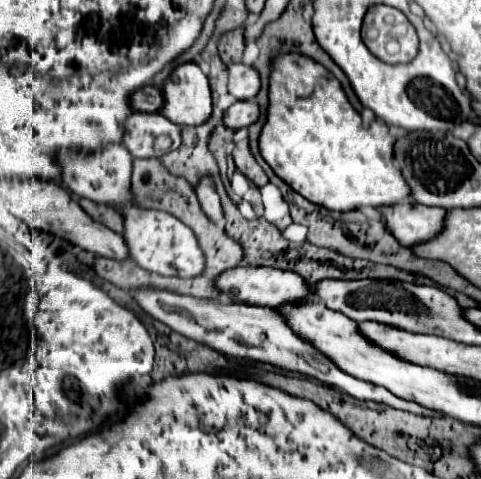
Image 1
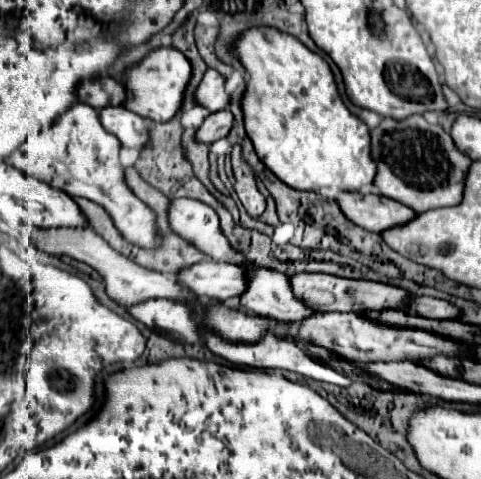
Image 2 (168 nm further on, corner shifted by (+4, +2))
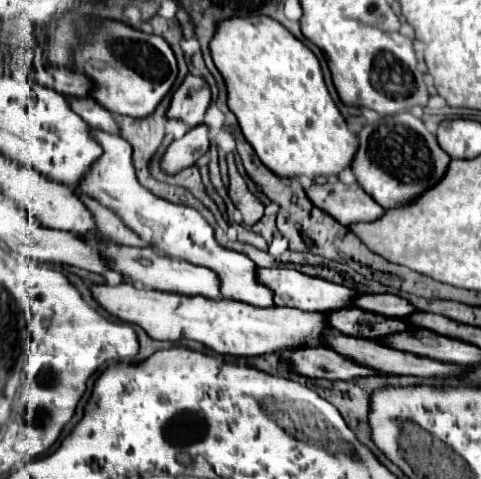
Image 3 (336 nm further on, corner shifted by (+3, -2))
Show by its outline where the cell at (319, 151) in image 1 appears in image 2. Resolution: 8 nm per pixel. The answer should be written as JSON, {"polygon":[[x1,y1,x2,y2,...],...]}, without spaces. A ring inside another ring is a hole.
{"polygon":[[265,26,243,34,235,52,251,76,243,96,245,130,255,146,255,152,259,150,259,160,273,170,277,178,281,178,287,186,305,192,317,192,321,188,331,188,333,192,359,192,363,186,373,184,377,164,371,158,371,132,361,118,345,108,333,72,319,54,309,52,309,48,301,46,297,38]]}

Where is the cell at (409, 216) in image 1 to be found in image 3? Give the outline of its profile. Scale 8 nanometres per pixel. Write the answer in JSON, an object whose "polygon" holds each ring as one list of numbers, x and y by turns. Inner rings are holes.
{"polygon":[[312,184,306,188,306,196,322,212,342,222,342,226,354,222,370,222,380,218,384,212,384,208,380,208,378,202,374,202,358,184]]}

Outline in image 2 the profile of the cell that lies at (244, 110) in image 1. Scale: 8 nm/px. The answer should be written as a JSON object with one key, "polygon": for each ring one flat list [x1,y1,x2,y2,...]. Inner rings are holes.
{"polygon":[[229,110,213,112,205,118,201,128,197,130,197,140,211,144,219,138,225,138,231,128,233,128,233,114]]}

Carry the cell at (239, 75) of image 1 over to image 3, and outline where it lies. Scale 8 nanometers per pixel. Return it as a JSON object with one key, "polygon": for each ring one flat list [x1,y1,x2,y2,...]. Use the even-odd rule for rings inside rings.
{"polygon":[[188,74,182,84,174,90,170,108,166,112,168,118,180,120,190,128,202,124,206,108,210,104,210,88,202,76]]}

